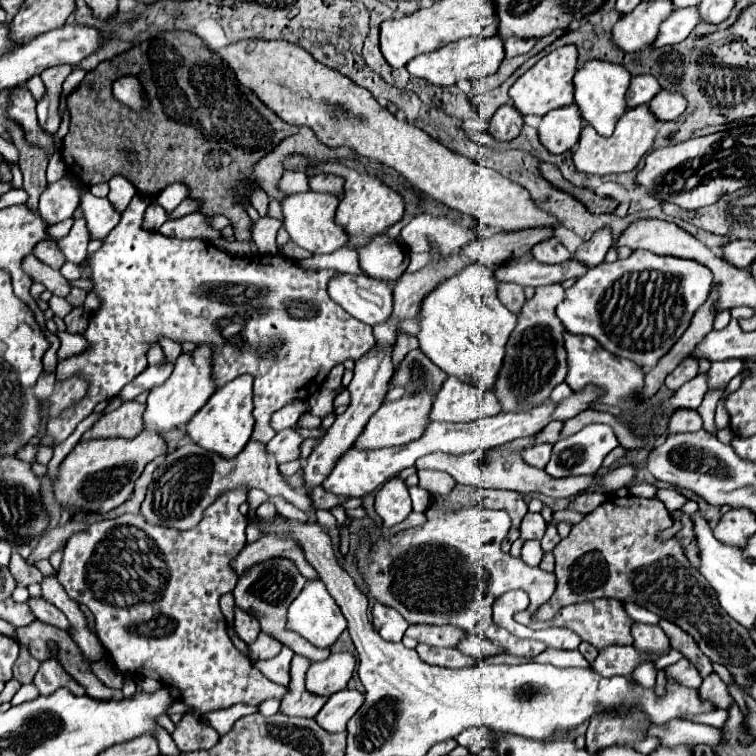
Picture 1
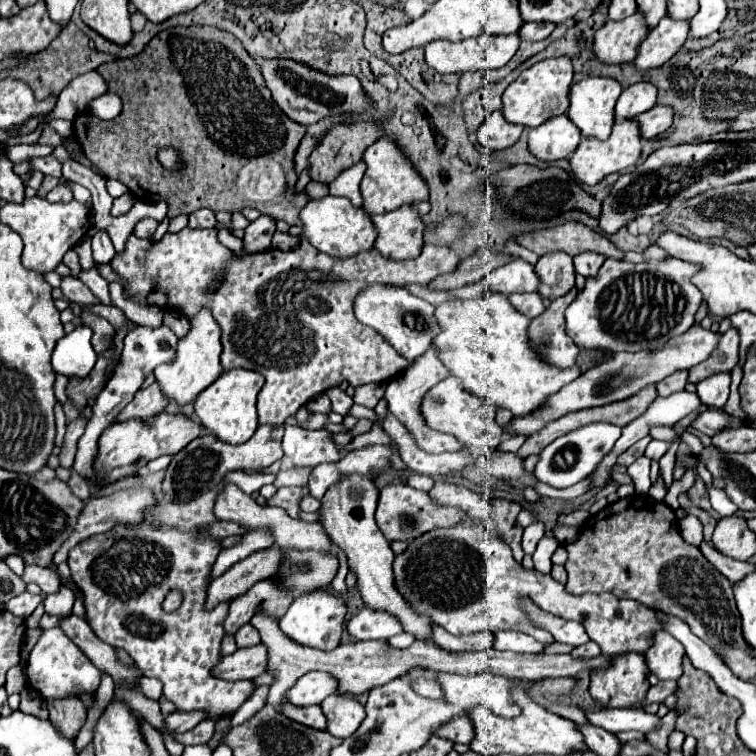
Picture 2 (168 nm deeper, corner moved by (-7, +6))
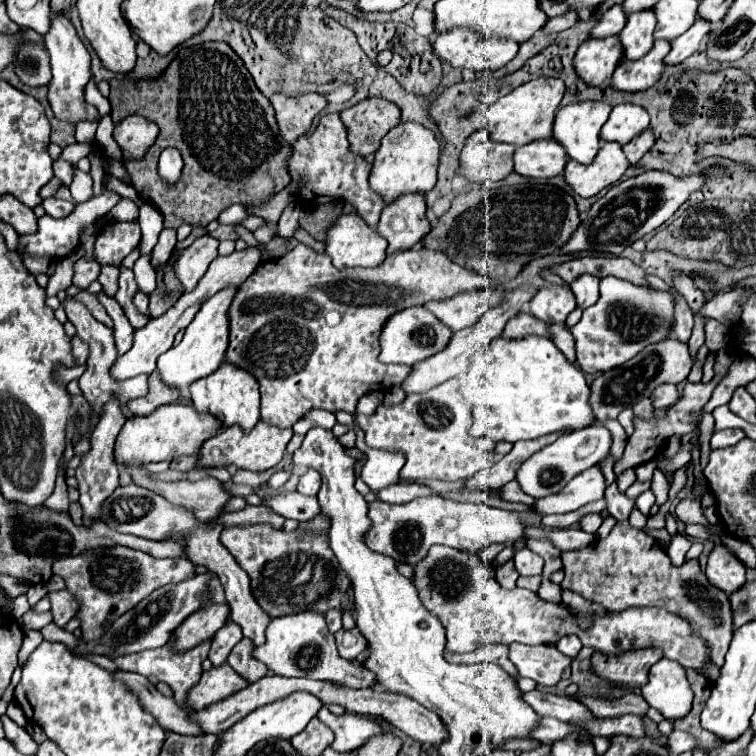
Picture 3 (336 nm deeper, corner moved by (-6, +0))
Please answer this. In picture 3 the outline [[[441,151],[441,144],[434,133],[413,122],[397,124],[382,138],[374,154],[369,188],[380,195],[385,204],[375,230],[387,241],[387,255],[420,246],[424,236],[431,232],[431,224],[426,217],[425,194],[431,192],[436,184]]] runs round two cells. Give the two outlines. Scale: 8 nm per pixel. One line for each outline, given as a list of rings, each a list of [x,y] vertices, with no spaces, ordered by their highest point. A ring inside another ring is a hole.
[[[413,122],[397,124],[382,138],[374,154],[369,174],[369,188],[381,196],[385,205],[392,205],[403,195],[425,195],[431,192],[437,181],[441,151],[441,144],[437,142],[430,129]]]
[[[417,194],[400,196],[392,205],[385,205],[375,230],[387,241],[387,255],[420,246],[432,229],[426,209],[425,195]]]

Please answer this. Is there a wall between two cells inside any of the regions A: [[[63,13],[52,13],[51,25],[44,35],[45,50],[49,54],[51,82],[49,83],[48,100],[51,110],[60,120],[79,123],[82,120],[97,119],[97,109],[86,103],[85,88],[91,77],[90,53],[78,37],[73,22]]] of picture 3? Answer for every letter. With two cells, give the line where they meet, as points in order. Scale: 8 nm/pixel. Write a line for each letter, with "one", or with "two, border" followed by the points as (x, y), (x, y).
A: one

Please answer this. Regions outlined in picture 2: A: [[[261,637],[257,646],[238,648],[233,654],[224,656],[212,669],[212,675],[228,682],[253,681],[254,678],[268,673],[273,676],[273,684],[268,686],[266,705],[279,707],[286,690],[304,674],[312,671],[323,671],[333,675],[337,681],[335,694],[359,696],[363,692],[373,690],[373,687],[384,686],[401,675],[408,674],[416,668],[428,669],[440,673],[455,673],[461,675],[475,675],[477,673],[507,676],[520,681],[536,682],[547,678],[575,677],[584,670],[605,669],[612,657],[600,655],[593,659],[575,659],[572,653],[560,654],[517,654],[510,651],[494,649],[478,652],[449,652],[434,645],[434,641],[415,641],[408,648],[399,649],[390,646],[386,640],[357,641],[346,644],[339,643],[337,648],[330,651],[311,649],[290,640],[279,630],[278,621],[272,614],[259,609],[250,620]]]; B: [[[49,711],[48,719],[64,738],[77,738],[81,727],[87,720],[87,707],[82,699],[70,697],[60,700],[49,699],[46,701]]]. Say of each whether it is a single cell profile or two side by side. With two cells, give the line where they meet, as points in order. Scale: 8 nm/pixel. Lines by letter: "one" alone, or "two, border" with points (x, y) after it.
A: two, border (261, 642), (267, 651), (266, 672)
B: one

